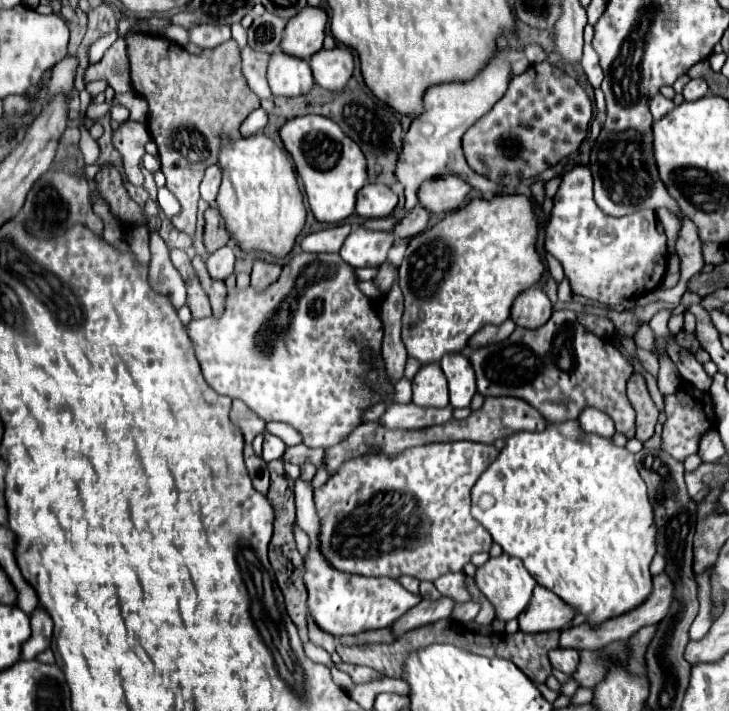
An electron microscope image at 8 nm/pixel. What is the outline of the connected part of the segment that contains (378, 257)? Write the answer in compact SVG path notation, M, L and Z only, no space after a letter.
M354 229L340 249L340 257L352 267L378 267L392 247L392 233Z

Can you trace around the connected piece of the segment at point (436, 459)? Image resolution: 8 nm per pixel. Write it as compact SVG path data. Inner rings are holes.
M474 441L426 443L402 451L396 457L370 453L340 465L330 479L314 491L314 503L320 517L320 551L330 567L346 575L392 577L412 575L434 581L444 573L462 571L474 553L490 551L492 537L470 515L470 489L484 467L496 459L494 445Z

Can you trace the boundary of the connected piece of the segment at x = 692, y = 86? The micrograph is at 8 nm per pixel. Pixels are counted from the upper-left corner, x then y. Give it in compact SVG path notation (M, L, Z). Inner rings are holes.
M690 79L682 91L686 101L696 101L708 93L708 85L704 79Z

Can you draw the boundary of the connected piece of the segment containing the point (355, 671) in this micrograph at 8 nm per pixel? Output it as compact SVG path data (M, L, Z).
M338 663L334 667L338 667L340 671L346 671L354 679L354 683L366 683L374 677L382 677L378 671L372 671L370 667L360 667L360 665L350 665L350 663Z

